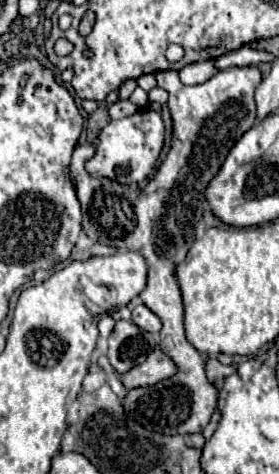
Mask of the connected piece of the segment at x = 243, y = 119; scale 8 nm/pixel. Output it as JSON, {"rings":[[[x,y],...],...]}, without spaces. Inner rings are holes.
{"rings":[[[255,65],[229,67],[201,85],[183,85],[175,71],[155,73],[159,87],[169,91],[169,109],[173,115],[173,141],[167,159],[161,163],[153,181],[141,193],[125,193],[121,185],[105,177],[87,173],[85,163],[95,157],[93,143],[77,145],[69,165],[73,185],[83,209],[83,231],[97,243],[113,247],[137,249],[149,267],[147,287],[139,299],[159,315],[163,331],[159,347],[173,359],[177,373],[153,387],[131,389],[123,399],[127,415],[151,431],[163,435],[199,433],[211,421],[217,409],[219,389],[207,379],[205,357],[185,339],[183,329],[183,301],[175,275],[177,265],[185,259],[195,241],[197,215],[203,211],[205,191],[211,179],[219,173],[229,151],[255,125],[255,87],[261,83],[261,71]]]}

